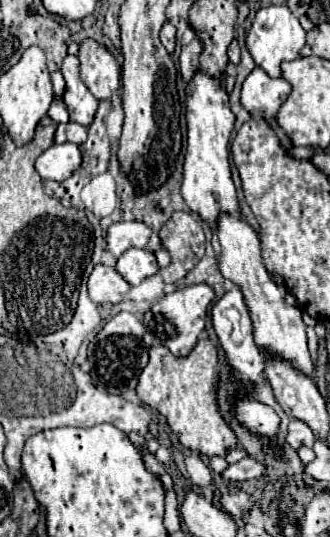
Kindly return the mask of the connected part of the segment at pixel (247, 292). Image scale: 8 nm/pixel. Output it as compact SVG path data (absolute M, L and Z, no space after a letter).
M228 214L220 216L216 232L222 246L222 256L218 258L220 272L224 274L224 278L236 282L244 292L244 300L252 316L256 346L264 356L280 356L280 360L292 360L292 364L296 364L296 368L300 368L304 376L312 376L314 364L306 346L306 324L302 322L302 310L286 304L286 290L272 282L270 272L262 262L258 234L246 224L246 220L236 220Z

